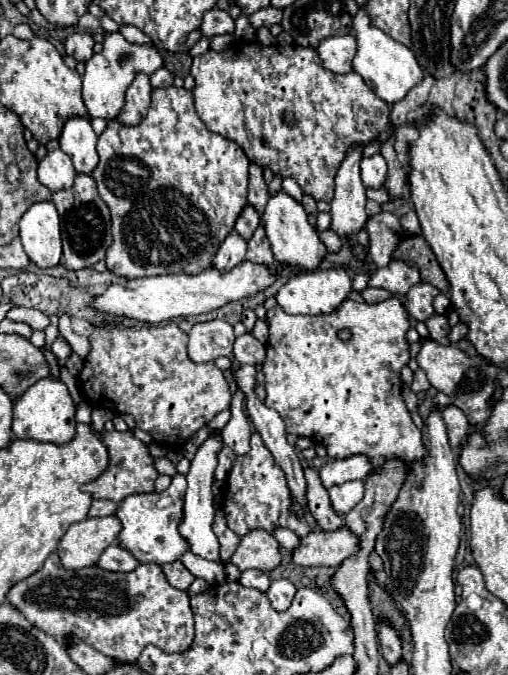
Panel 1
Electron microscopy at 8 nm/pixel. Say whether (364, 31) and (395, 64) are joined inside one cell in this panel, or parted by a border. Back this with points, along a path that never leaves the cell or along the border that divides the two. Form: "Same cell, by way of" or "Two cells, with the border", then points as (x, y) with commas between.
Same cell, by way of (384, 59)

